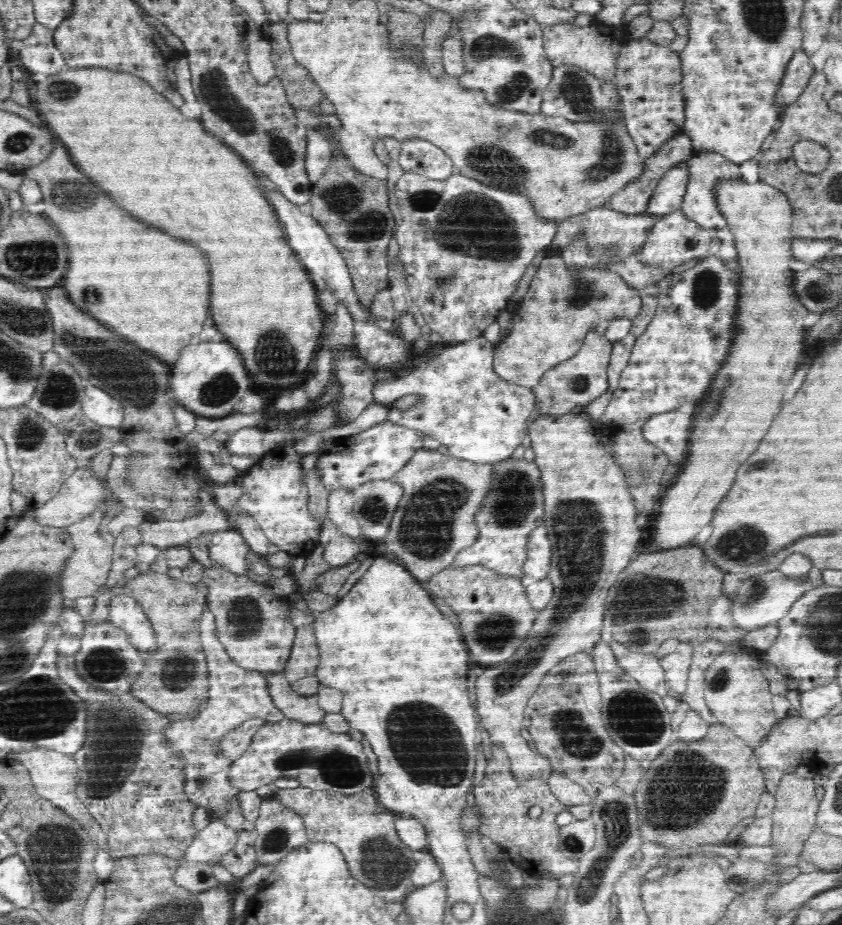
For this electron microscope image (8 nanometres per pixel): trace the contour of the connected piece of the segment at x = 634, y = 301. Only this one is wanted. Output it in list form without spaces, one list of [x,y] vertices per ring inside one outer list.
[[[548,250],[530,282],[527,293],[510,311],[512,312],[512,330],[495,349],[494,371],[508,382],[532,388],[538,384],[547,370],[572,358],[582,348],[586,335],[595,329],[600,321],[611,321],[620,317],[632,320],[640,312],[641,306],[642,301],[638,291],[628,286],[618,273],[594,269],[591,266],[572,271],[566,267],[560,254],[551,253],[551,250]]]

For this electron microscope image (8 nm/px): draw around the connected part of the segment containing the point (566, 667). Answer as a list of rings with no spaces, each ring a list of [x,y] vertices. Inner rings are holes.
[[[590,654],[564,658],[549,670],[540,687],[530,697],[525,710],[523,728],[530,730],[531,746],[549,760],[552,772],[566,774],[582,785],[594,799],[601,787],[614,786],[622,776],[627,754],[608,736],[600,716],[601,692],[599,679]]]

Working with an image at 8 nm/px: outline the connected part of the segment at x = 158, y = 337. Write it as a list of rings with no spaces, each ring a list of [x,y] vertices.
[[[90,178],[86,182],[60,180],[50,194],[41,192],[44,196],[41,203],[46,204],[44,216],[56,224],[58,232],[62,232],[70,252],[70,270],[64,278],[64,288],[82,312],[94,316],[104,326],[124,334],[140,348],[154,352],[158,360],[172,366],[180,350],[190,344],[190,338],[202,330],[202,324],[208,318],[210,274],[206,258],[194,244],[170,238],[162,230],[148,228],[144,222],[138,222],[126,210],[118,208],[112,200],[104,202],[108,196],[96,196],[94,188],[96,186]]]

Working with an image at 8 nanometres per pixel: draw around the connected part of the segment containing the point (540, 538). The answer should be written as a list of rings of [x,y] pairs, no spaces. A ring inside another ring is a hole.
[[[542,516],[530,534],[528,545],[526,545],[528,560],[524,562],[525,574],[529,574],[534,580],[547,578],[551,566],[551,554],[552,549]]]

